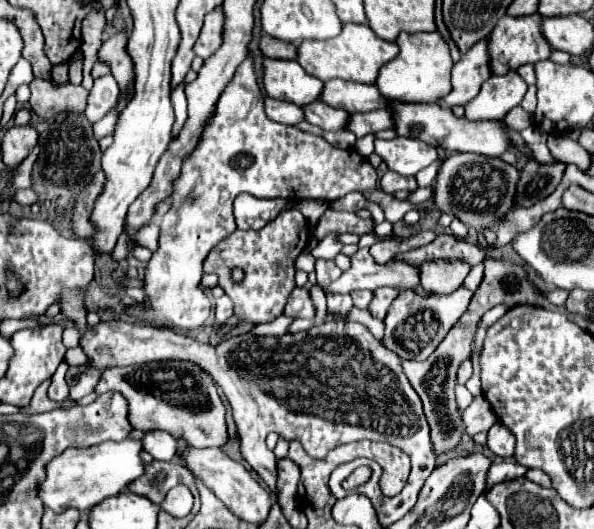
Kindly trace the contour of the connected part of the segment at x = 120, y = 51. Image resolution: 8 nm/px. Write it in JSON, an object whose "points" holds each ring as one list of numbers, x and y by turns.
{"points":[[118,33,110,37,102,47,98,49,98,61,110,67,110,73,116,77,120,89,128,89,134,77,132,71,132,59,126,53,126,35]]}

